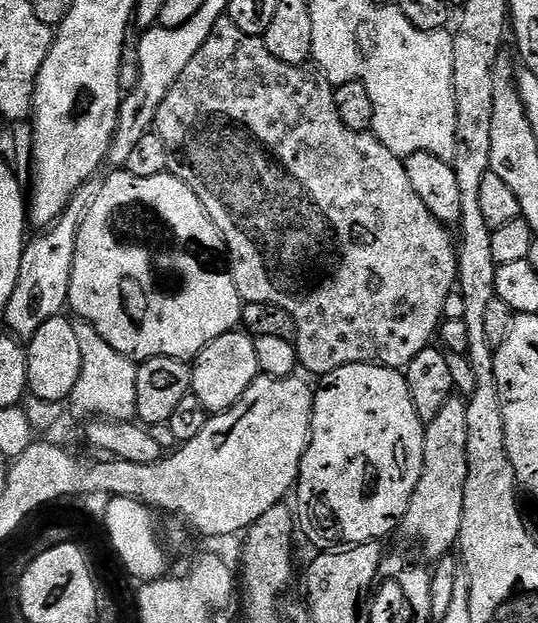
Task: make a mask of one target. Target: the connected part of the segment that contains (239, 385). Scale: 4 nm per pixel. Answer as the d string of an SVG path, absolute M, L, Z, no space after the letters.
M245 331L220 335L220 339L210 341L201 353L193 358L190 374L192 375L191 390L196 395L196 399L204 403L210 414L223 413L225 409L231 409L260 375L256 363L254 338Z

